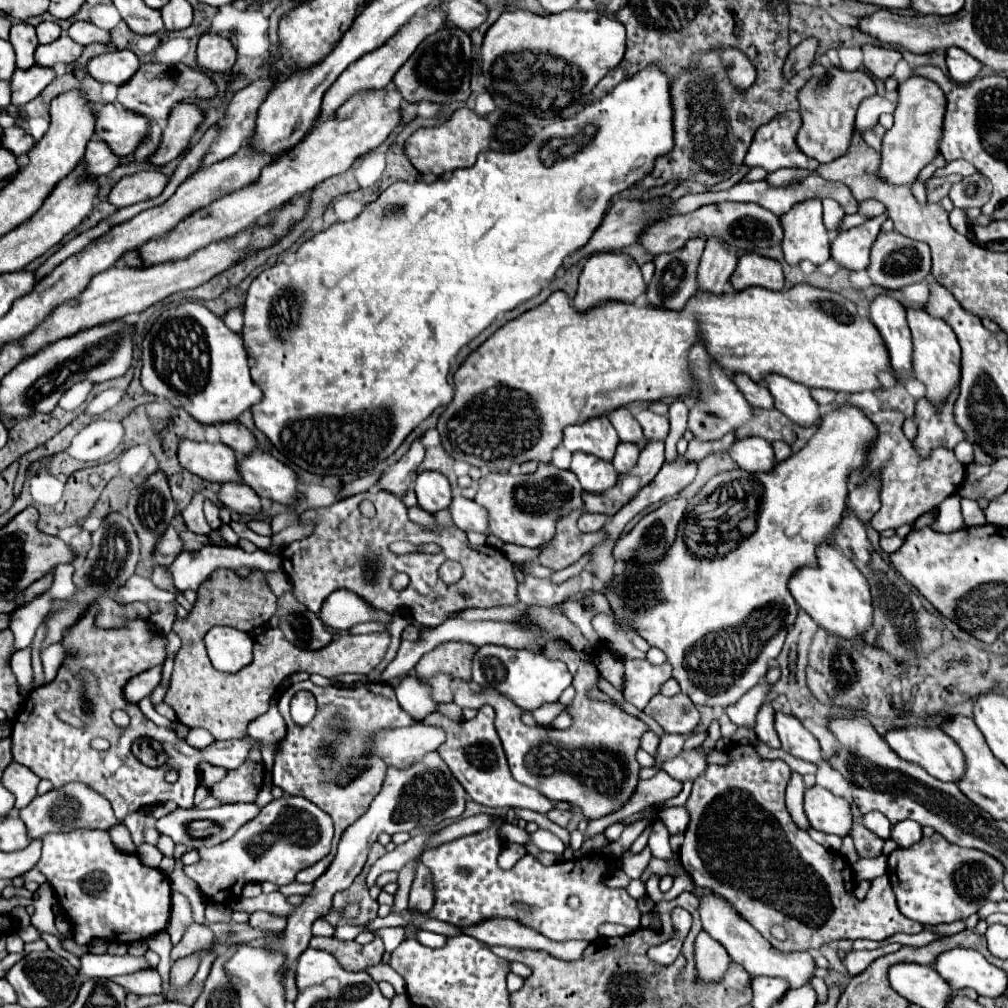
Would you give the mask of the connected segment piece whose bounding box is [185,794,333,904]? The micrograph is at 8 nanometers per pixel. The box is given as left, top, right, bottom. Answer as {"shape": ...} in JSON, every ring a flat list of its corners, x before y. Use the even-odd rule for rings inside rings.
{"shape":[[285,794,279,800,269,802,267,806,261,808,259,816,251,820,251,824,245,824,235,832,235,836,215,848,199,848,199,860,193,866,185,866,185,874,193,878,203,892,203,896,213,902,213,904,229,904,231,900,237,900,241,894,241,888,247,882,273,882,277,886,291,884,295,880,295,874,315,862,319,862,323,856,329,854,331,850,331,840,333,840,333,820,327,812,311,804,309,800,301,796,289,796]]}

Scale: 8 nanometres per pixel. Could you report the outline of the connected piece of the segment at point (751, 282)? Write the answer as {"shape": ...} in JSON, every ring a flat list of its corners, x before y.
{"shape":[[743,254,731,276,733,290,745,290,749,286,761,286,767,290,783,290,783,270,777,260,763,258,759,254]]}

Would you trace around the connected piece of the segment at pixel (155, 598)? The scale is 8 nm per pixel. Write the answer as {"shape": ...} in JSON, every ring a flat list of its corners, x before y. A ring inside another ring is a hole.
{"shape":[[133,576,123,588,119,588,119,592,115,594,115,600,127,600,127,602,145,602,145,604,169,604,177,598,175,592,167,592,157,588,151,580,143,578,143,576]]}

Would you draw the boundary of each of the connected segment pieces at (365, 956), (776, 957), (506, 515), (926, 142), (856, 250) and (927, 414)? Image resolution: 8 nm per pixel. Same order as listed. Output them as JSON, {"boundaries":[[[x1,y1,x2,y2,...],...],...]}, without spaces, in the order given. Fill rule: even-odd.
{"boundaries":[[[313,936,311,938,311,948,315,950,325,950,329,954,333,954,337,958,337,962,351,972,359,972,365,970,367,966,379,964,383,958,383,942,381,938,375,938,371,944,357,944,357,942,343,942,337,938,319,938]],[[703,894,699,898,699,914,701,914,703,930,713,940,723,944,723,948,727,950,731,960,741,964,751,976,779,976,779,978,789,980,791,988,799,988,811,980,813,970,815,970,815,962,807,952,779,952,779,950,771,948,771,944,767,944,767,940,763,940,763,936,759,936,759,932,755,932,755,928,751,928,751,924,745,922,719,896]],[[541,464,541,472,527,476,487,474,479,478,475,502,487,510,489,532,503,542,539,548,555,534,555,520,559,516,581,508,581,484,569,470,559,470,553,464]],[[915,76,899,84,897,90,899,90,899,102,895,110,895,124,883,136,881,168,877,172,877,176,889,182,891,186,913,184,919,172,939,154,937,142,945,116,945,96,935,82]],[[881,214,861,226,839,232,831,244,831,256,835,258,835,262,849,270,865,270,869,266,871,246,885,220,887,214]],[[953,388,941,406,935,406,925,398,917,402,915,420,919,426,919,434,913,442,915,448,919,448,921,456,927,456,931,448,937,448,941,444,959,444,961,440,965,440,963,430,953,420,953,404,957,396,959,388]]]}

